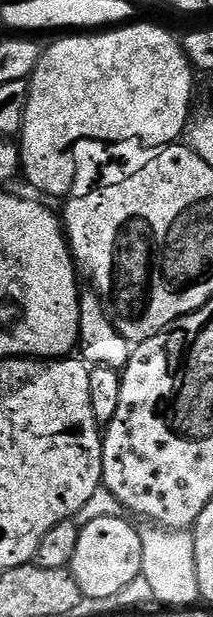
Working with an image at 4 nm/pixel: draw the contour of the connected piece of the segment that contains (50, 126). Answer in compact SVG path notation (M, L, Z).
M128 23L126 26L115 26L110 30L99 30L94 34L67 34L64 40L59 40L51 49L44 51L39 58L39 65L29 77L27 86L27 105L25 106L25 118L23 119L23 130L17 137L19 146L19 162L21 165L22 179L27 179L39 192L44 192L47 196L66 197L69 192L69 153L70 143L78 136L97 136L97 137L131 137L144 136L153 141L164 141L168 145L178 141L179 136L184 135L188 127L189 119L187 115L191 112L191 95L195 92L196 69L192 68L183 45L178 39L174 40L163 28L158 28L155 24L135 24Z

